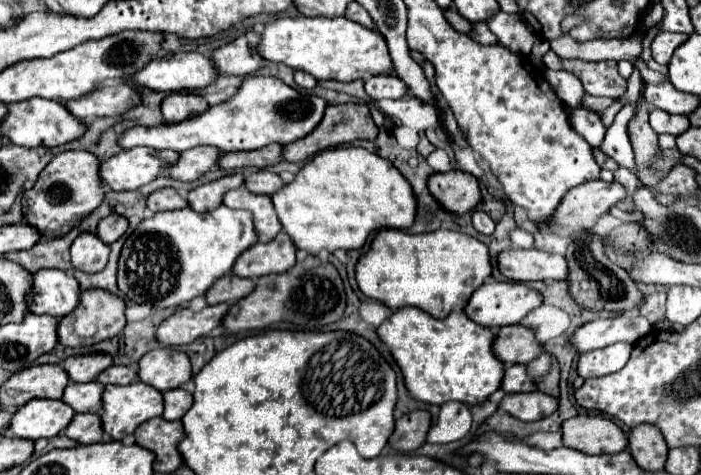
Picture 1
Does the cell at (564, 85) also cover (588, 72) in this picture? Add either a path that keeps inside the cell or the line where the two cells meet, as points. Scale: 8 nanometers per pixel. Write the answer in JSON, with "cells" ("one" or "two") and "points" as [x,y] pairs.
{"cells":"two","points":[[543,69],[565,70],[574,73],[574,76],[577,76],[581,80],[583,89],[585,90],[586,94]]}

